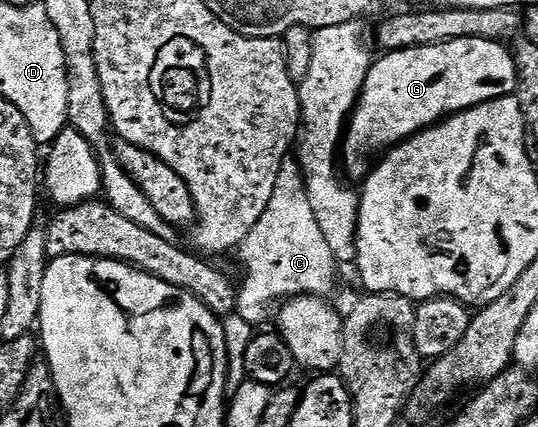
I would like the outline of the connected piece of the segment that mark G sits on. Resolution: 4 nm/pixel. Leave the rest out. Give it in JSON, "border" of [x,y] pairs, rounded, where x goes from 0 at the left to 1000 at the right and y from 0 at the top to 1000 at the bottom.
{"border":[[[848,89],[835,94],[831,103],[721,122],[704,133],[704,141],[701,133],[688,152],[673,204],[673,222],[667,225],[658,260],[651,267],[639,326],[632,340],[632,375],[639,386],[641,410],[652,424],[678,424],[697,370],[708,368],[734,337],[760,328],[775,309],[784,309],[848,262],[861,262],[864,253],[883,253],[887,244],[931,225],[952,225],[963,213],[963,166],[955,152],[950,115],[939,101],[922,94]]]}

